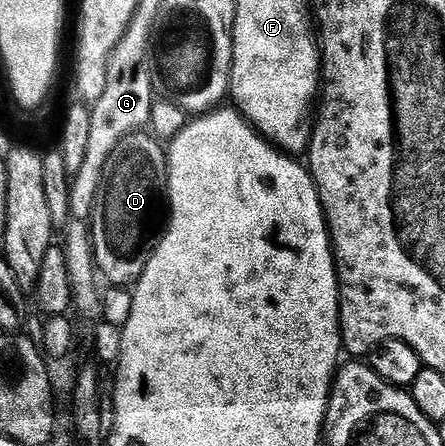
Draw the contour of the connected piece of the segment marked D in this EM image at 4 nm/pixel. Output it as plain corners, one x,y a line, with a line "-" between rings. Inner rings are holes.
134,134
124,140
113,153
107,162
107,166
101,175
101,188
97,191
97,203
93,205
93,215
91,217
91,235
93,237
93,258
97,261
97,270
102,277
105,276
110,285
113,286
133,286
137,279
143,274
147,262
151,258
153,251
159,246
159,242
165,237
167,225
169,223
169,194
167,191
167,177
169,174
169,161
166,149
162,141
149,134

